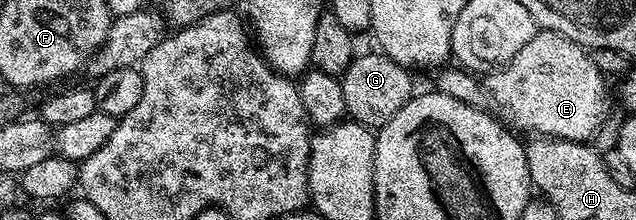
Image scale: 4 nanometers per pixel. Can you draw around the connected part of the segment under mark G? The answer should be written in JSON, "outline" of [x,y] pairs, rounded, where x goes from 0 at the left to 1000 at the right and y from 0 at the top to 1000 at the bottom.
{"outline":[[[585,223],[575,250],[557,245],[552,295],[533,345],[539,405],[539,477],[544,527],[553,555],[568,559],[582,586],[596,586],[640,477],[640,459],[649,445],[653,400],[645,309],[623,286],[615,259],[608,259],[597,227]]]}

